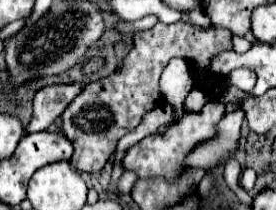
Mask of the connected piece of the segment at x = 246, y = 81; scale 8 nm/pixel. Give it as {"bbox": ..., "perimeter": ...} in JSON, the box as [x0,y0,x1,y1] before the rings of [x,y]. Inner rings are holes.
{"bbox":[229,69,257,91],"perimeter":[[[235,69],[235,71],[229,75],[231,85],[235,85],[235,87],[239,87],[239,89],[243,89],[243,91],[251,91],[251,87],[255,85],[255,79],[257,79],[257,75],[255,75],[255,71],[251,71],[251,69]]]}

